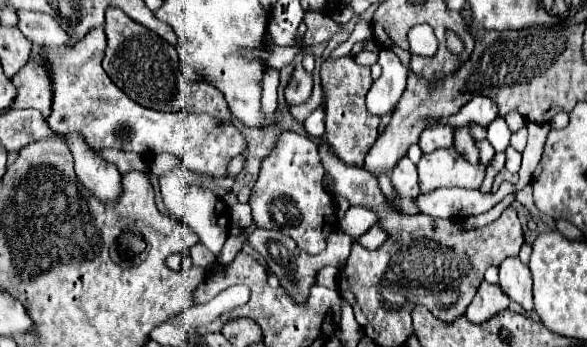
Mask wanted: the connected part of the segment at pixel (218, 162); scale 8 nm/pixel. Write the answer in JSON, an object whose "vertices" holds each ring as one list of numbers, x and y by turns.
{"vertices":[[104,28,90,30,72,48,38,48,38,56,46,64,52,80,52,112,46,118,48,126,58,132,72,132,82,136,92,148,116,148,136,152,146,158,158,154,172,154,180,160,188,160,190,170,226,176,230,158,238,156,246,148,246,140,232,124,220,126,212,116,198,116,188,112,154,112,132,102,104,72,102,58,106,50]]}

